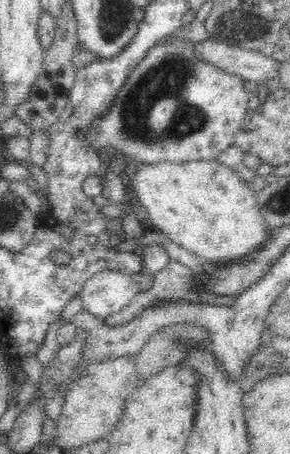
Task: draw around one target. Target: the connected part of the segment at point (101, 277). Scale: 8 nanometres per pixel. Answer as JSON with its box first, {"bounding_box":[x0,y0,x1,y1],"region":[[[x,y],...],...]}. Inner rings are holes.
{"bounding_box":[79,270,138,320],"region":[[[101,270],[79,292],[83,309],[100,320],[125,308],[138,293],[138,280],[116,270]]]}

